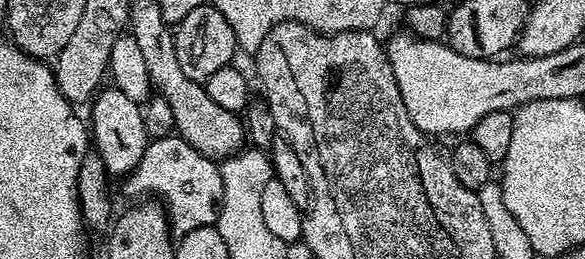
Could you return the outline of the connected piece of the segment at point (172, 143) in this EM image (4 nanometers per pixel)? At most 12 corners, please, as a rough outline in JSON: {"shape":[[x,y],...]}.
{"shape":[[178,134],[148,143],[127,192],[176,237],[218,221],[219,164]]}

